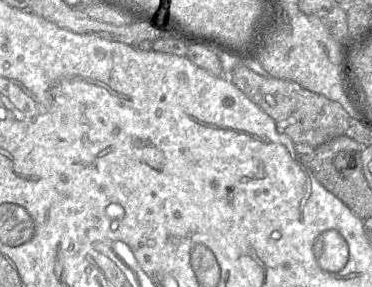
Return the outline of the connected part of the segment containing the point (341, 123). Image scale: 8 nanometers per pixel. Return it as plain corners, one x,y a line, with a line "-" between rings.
240,63
233,68
229,79
250,101
270,116
277,130
287,135
294,144
304,143
317,148
344,135
349,127
350,116
339,103
311,92
293,81
260,76

